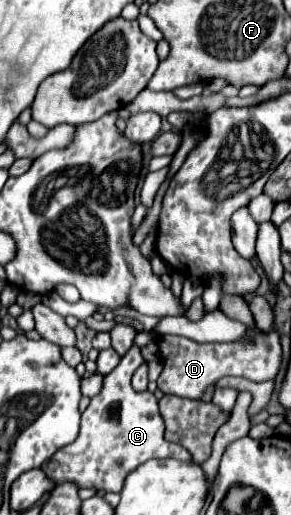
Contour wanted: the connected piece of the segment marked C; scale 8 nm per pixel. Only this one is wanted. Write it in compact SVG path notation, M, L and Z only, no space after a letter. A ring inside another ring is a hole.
M134 344L122 356L122 360L116 366L116 370L112 370L108 376L104 376L100 394L96 394L90 400L88 408L82 414L78 438L72 444L60 448L52 458L48 458L44 462L44 472L56 484L76 482L80 488L98 488L98 490L104 490L104 492L120 492L122 486L124 486L126 474L136 470L146 460L152 460L152 458L174 458L174 460L182 460L182 462L192 460L190 454L182 446L176 446L176 444L164 440L164 422L162 422L162 416L158 412L158 400L154 398L154 394L150 394L148 390L136 392L130 386L130 378L132 378L134 370L140 366L140 362L144 362L144 358L140 356L140 348Z

